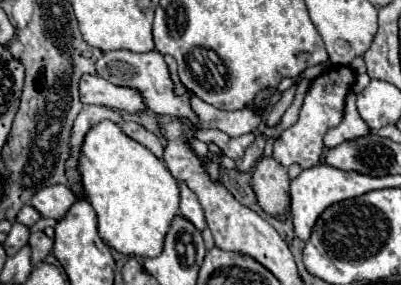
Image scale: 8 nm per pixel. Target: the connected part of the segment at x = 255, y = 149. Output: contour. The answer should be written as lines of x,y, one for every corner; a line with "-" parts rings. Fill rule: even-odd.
256,137
256,141
246,149
244,157
242,157
240,163
238,163
238,171
240,171
240,173
246,173
246,171
250,171
250,169
256,165
256,161
262,157
264,143
266,143
266,137

